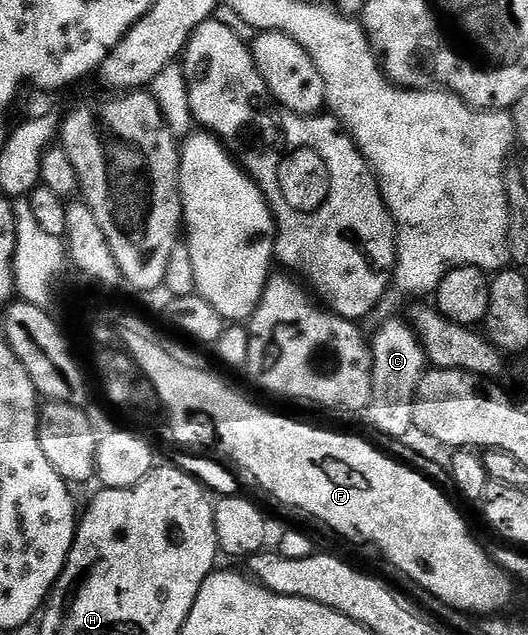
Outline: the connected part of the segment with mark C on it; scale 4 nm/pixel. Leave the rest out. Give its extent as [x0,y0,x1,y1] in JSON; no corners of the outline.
[365,318,427,441]

